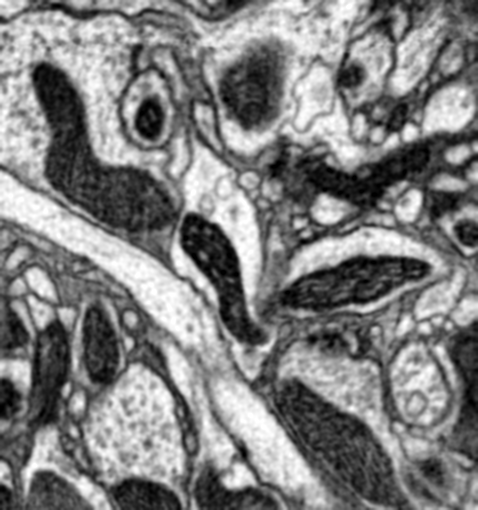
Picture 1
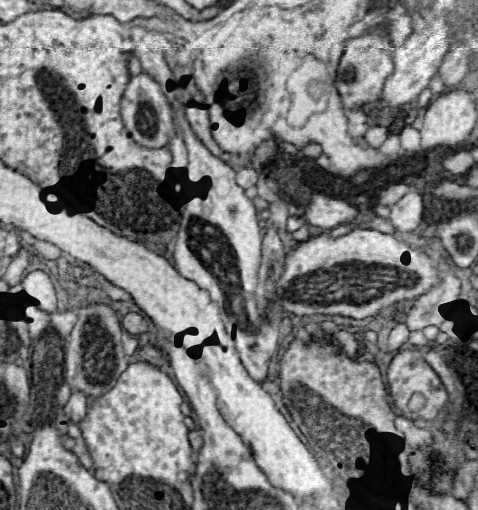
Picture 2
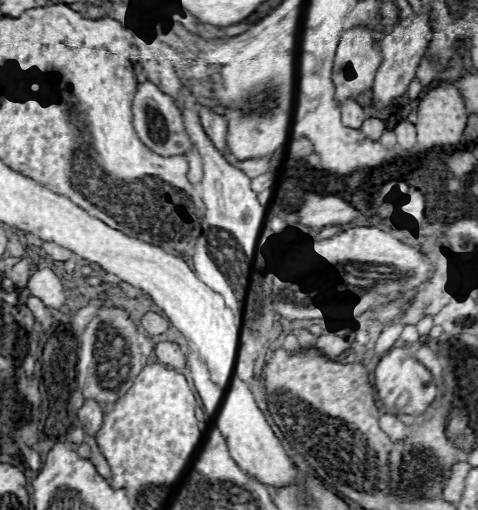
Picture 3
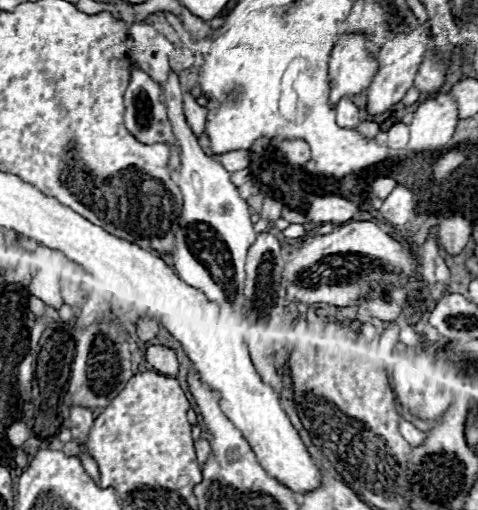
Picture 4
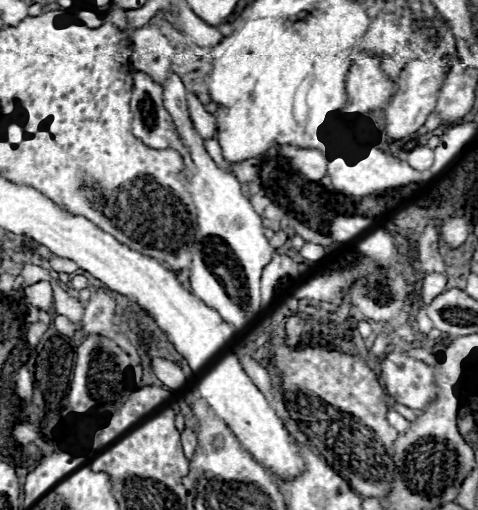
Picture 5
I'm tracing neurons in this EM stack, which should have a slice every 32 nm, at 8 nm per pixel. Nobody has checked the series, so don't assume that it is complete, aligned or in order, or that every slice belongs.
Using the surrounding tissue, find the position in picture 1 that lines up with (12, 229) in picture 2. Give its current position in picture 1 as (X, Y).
(4, 226)

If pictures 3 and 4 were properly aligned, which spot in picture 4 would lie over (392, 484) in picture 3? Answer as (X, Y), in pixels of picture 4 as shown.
(415, 493)

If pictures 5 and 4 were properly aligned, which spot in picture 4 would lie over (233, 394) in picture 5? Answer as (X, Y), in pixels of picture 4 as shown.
(251, 407)

